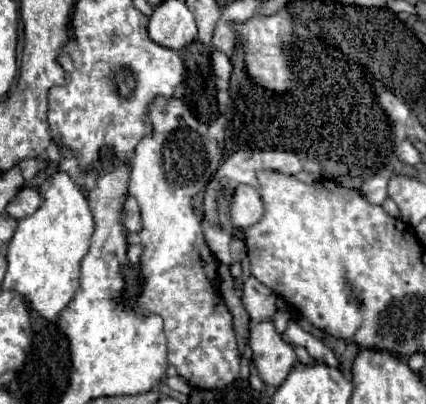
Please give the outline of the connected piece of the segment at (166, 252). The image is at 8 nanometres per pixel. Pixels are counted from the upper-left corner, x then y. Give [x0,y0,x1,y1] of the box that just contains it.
[128,98,240,388]

